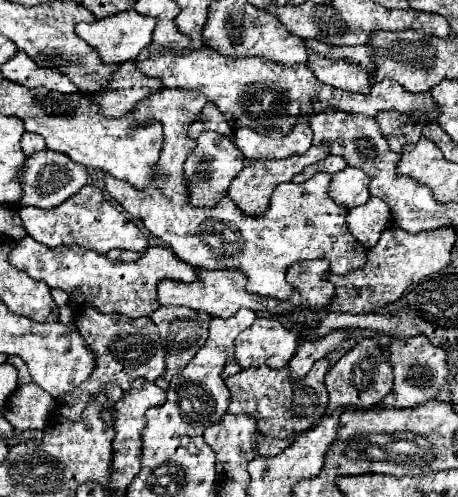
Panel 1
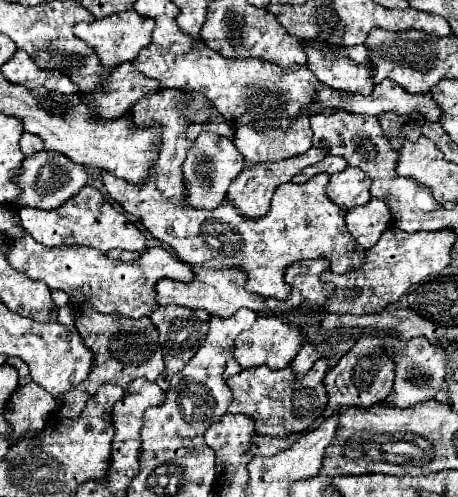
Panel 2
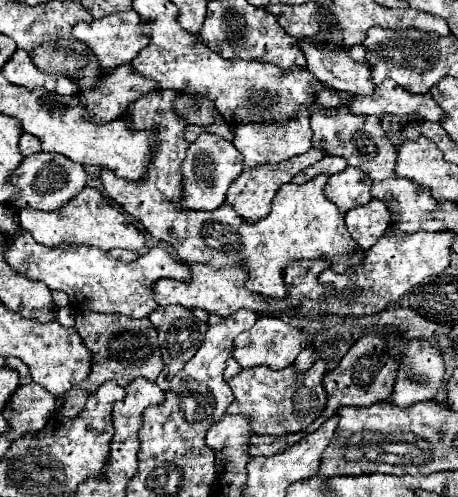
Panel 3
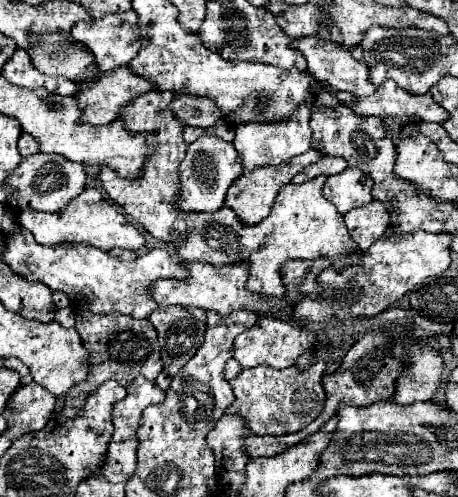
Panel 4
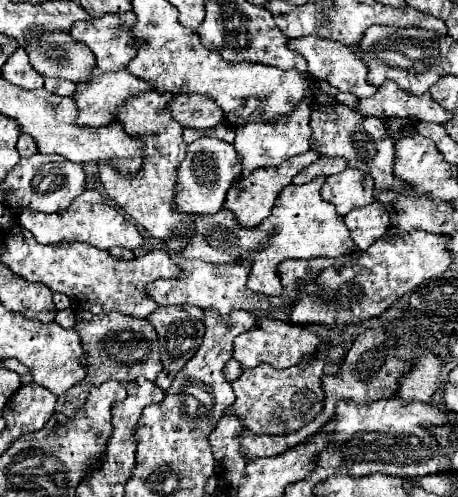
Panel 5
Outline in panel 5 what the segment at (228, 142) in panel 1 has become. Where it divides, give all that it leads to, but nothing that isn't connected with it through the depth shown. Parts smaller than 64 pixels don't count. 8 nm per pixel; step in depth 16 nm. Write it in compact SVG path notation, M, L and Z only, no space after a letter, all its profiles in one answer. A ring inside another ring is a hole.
M202 136L188 146L186 158L180 162L178 168L178 186L176 186L176 210L178 212L192 212L192 214L214 214L222 208L228 188L232 186L234 178L242 174L240 154L234 150L232 144L214 138Z

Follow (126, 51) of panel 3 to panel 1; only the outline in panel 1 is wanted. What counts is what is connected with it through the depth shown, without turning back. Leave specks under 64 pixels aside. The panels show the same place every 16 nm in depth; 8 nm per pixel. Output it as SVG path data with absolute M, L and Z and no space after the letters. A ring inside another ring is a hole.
M126 10L126 12L118 12L118 14L104 18L104 20L96 20L92 24L80 22L76 26L76 34L82 40L86 40L92 48L96 48L100 58L106 64L122 64L126 60L134 60L138 56L138 52L148 48L148 44L152 42L154 28L156 28L156 18L140 16L136 10Z

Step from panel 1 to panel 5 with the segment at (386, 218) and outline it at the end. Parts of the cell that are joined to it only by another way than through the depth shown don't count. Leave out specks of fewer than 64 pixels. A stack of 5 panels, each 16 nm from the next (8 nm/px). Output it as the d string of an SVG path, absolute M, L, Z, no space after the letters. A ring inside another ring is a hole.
M372 202L364 208L356 208L344 216L344 222L350 230L352 240L358 244L360 250L368 250L390 226L390 216L382 202Z

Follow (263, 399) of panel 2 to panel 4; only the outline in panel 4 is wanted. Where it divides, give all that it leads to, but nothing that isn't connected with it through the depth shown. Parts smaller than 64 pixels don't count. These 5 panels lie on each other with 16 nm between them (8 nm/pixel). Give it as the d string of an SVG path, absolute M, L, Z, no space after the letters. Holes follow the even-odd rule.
M320 358L312 364L312 368L300 372L294 366L284 370L274 370L270 366L256 366L242 370L240 376L230 380L236 400L228 406L228 414L240 414L252 424L252 432L256 434L272 434L284 436L290 432L298 432L306 428L320 412L324 410L326 392L322 388L326 362Z

